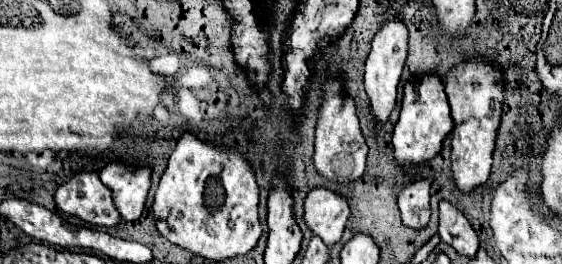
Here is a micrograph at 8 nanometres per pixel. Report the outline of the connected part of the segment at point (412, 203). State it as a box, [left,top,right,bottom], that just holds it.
[398,178,430,228]

